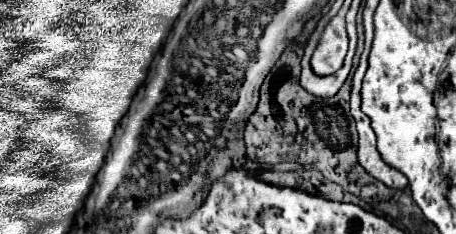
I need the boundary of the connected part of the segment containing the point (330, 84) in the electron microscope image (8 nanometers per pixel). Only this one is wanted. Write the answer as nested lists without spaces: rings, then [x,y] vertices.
[[[315,32],[311,34],[307,46],[305,46],[305,56],[301,60],[301,86],[311,92],[313,96],[321,96],[321,98],[327,98],[327,96],[335,96],[339,92],[339,88],[343,86],[343,82],[347,80],[347,74],[351,70],[351,64],[345,64],[337,74],[331,74],[331,76],[317,76],[311,66],[309,66],[309,58],[311,58],[311,52],[315,48]]]

